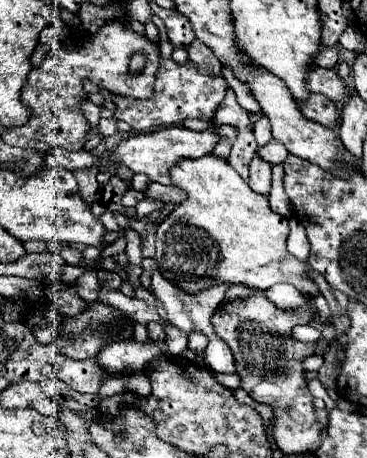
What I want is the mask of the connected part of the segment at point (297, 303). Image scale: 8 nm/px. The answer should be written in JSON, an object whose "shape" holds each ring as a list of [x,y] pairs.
{"shape":[[[278,283],[278,285],[270,287],[270,289],[266,289],[264,295],[266,295],[266,299],[268,299],[270,303],[274,303],[278,309],[284,309],[284,311],[296,311],[296,309],[300,309],[300,307],[310,305],[308,299],[306,299],[306,295],[302,295],[302,293],[300,293],[294,285],[290,285],[290,283]]]}

